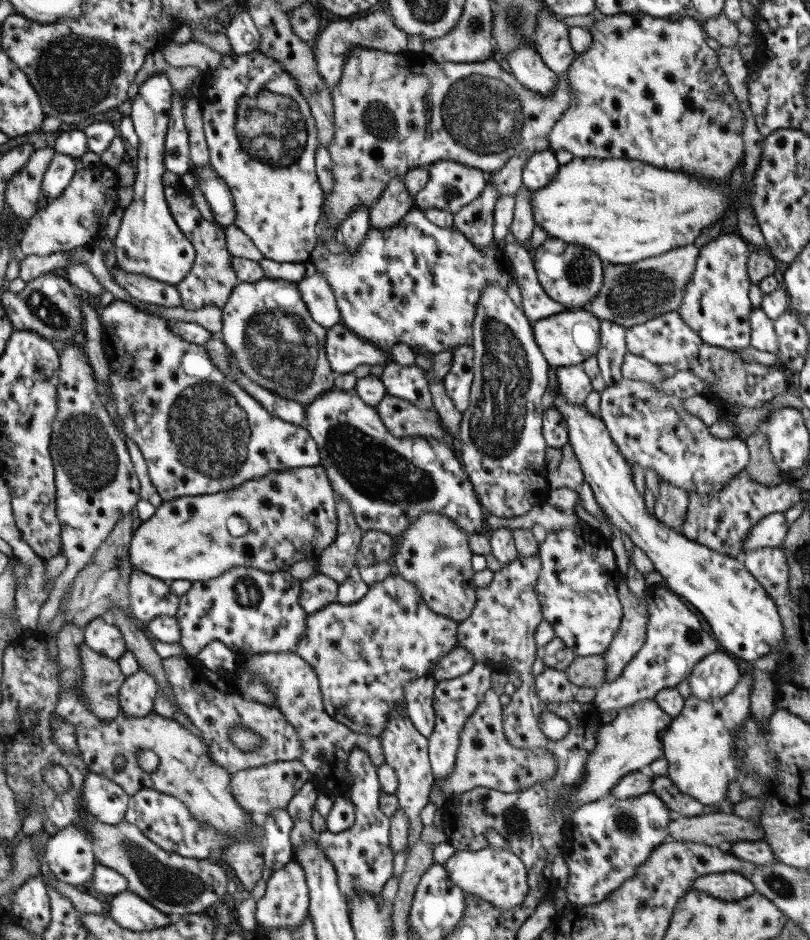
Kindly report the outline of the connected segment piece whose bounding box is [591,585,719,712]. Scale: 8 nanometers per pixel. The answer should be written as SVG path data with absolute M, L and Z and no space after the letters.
M645 586L647 602L647 625L643 645L633 658L622 668L621 674L614 681L598 686L591 701L597 711L610 711L625 708L640 700L652 699L662 688L673 688L691 672L692 666L699 659L719 650L719 645L712 638L702 619L666 586Z

